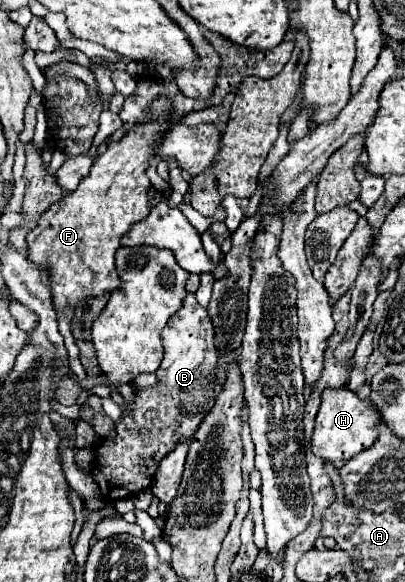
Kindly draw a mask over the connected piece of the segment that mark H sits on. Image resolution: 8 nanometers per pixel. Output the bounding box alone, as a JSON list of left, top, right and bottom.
[310,387,380,463]

